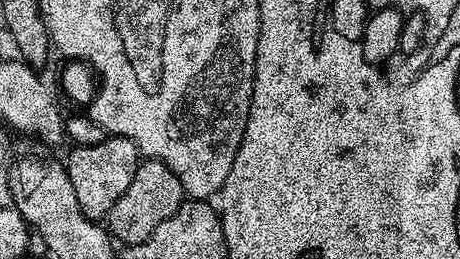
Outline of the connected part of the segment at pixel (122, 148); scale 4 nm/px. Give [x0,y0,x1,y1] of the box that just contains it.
[64,135,140,221]

